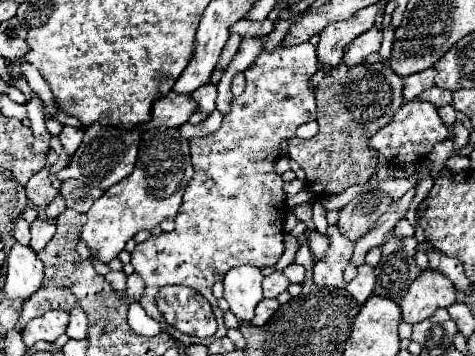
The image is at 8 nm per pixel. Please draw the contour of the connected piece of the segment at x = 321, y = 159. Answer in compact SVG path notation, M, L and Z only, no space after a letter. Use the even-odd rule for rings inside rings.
M362 62L358 66L340 64L328 72L318 70L312 76L312 92L318 104L320 132L312 140L290 140L288 156L306 172L306 188L322 198L340 194L374 176L378 154L368 148L368 140L386 126L402 106L402 78L394 74L388 64L380 62ZM334 74L346 74L346 82Z

